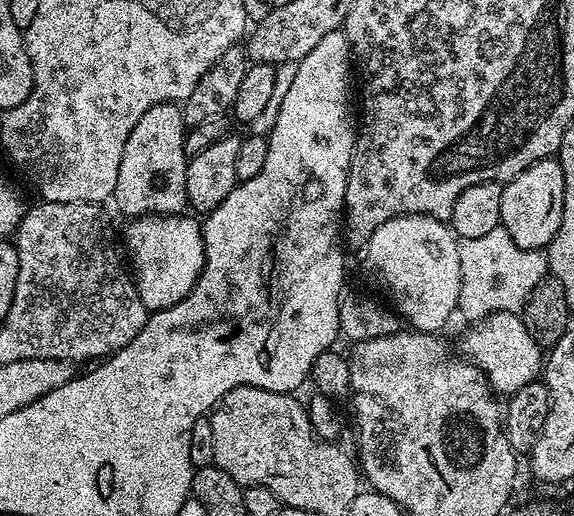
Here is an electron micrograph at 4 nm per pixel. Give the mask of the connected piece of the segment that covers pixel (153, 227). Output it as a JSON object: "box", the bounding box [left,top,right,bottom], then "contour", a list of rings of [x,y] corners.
{"box":[127,215,204,312],"contour":[[[186,215],[178,216],[140,216],[134,218],[127,231],[127,245],[131,253],[131,269],[142,303],[148,312],[171,308],[192,291],[204,267],[204,241],[202,226],[199,221]]]}

